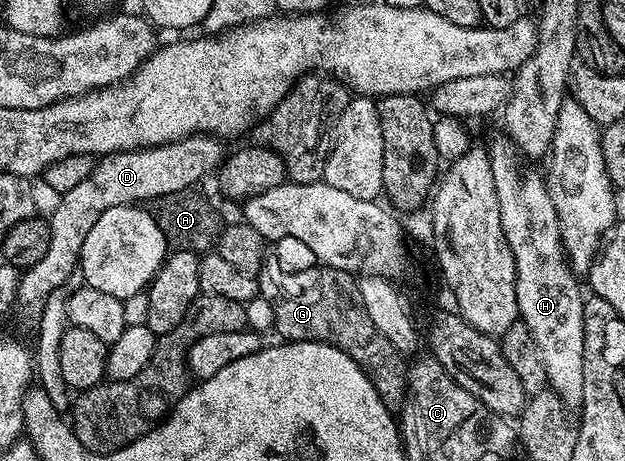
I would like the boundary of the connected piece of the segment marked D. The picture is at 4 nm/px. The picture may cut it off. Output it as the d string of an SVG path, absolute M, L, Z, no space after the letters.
M187 135L173 143L164 143L161 147L141 147L135 151L116 151L113 155L105 155L93 166L90 177L70 193L59 196L55 201L56 208L48 219L50 229L50 245L46 249L42 261L27 268L20 276L20 288L16 294L18 312L24 319L39 320L47 305L48 295L64 287L63 283L78 271L82 241L86 241L86 233L94 229L94 221L106 213L106 209L144 205L163 195L186 191L197 186L203 175L217 170L226 158L226 150L219 138L211 135Z

